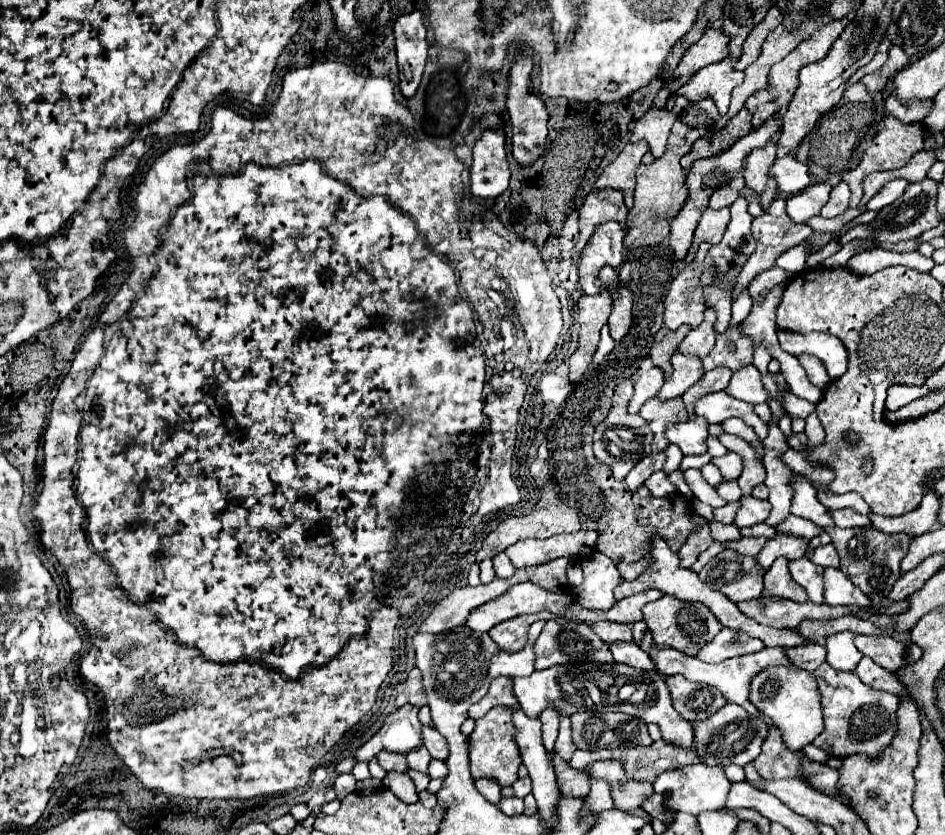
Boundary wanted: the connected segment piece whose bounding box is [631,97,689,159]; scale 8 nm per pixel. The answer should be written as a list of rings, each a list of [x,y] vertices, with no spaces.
[[[677,97],[675,101],[675,107],[671,111],[667,109],[657,109],[657,107],[651,107],[639,121],[637,121],[637,127],[633,131],[633,137],[631,141],[639,141],[639,139],[645,139],[649,143],[649,149],[653,153],[653,157],[661,157],[665,153],[665,145],[667,145],[667,137],[669,137],[669,131],[675,123],[675,119],[681,115],[683,107],[687,105],[689,101],[685,97]]]

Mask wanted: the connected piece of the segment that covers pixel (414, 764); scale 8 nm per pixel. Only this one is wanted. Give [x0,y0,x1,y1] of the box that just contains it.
[407,747,431,775]

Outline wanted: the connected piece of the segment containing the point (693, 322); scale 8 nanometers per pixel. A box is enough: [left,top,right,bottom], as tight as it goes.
[663,243,709,329]

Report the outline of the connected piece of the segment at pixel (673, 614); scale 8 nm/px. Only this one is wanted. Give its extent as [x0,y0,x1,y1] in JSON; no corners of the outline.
[643,597,723,657]

